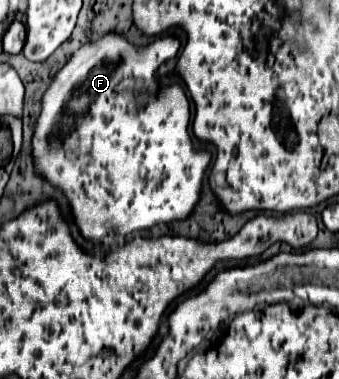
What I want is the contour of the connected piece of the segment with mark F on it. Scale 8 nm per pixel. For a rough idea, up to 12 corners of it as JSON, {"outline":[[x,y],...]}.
{"outline":[[108,34],[42,96],[36,172],[88,240],[184,220],[210,154]]}

